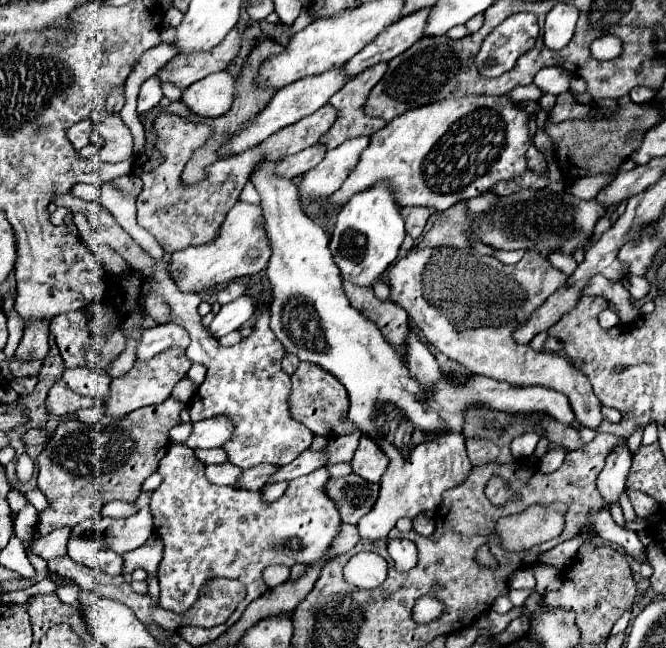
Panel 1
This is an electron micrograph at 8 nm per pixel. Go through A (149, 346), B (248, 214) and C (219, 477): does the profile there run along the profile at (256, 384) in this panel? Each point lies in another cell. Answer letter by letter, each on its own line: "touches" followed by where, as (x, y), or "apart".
A: touches (184, 329)
B: touches (174, 281)
C: touches (235, 465)

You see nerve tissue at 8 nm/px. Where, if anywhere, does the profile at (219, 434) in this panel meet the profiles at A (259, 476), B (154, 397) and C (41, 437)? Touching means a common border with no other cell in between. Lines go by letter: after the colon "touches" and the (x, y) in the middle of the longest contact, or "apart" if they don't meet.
A: apart
B: apart
C: apart

